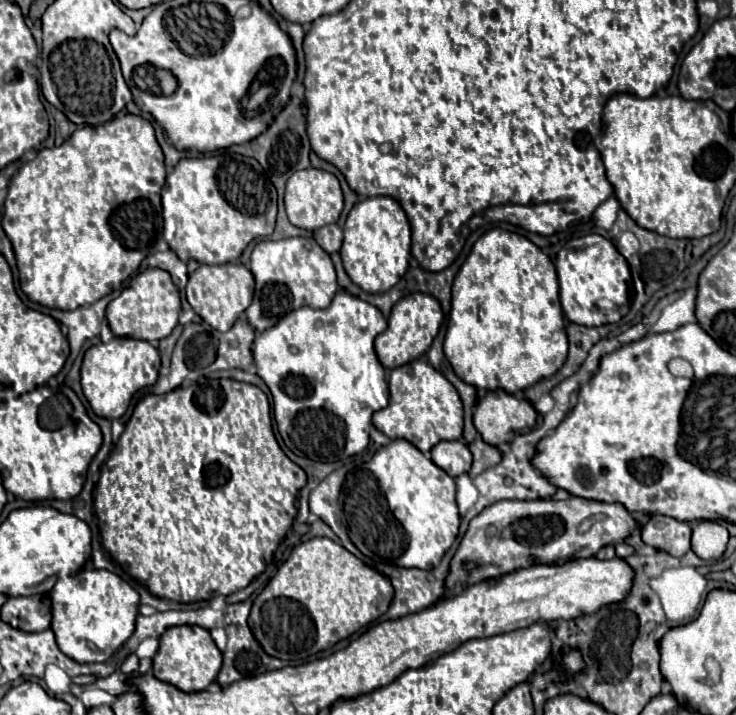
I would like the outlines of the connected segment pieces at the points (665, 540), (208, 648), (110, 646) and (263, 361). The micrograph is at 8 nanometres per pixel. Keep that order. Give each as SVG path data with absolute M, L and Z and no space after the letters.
M652 515L642 529L642 541L650 547L666 551L674 557L682 557L690 551L692 527L684 521L676 521L666 515Z
M192 625L170 627L160 637L160 649L154 657L154 675L160 681L170 683L184 693L204 691L216 679L220 667L222 667L222 653L214 645L214 641L206 629L192 627Z
M86 569L80 575L58 579L50 599L52 631L56 633L58 647L78 663L108 661L134 633L140 597L124 579L106 569Z
M338 291L326 309L300 307L254 339L254 363L274 401L274 419L284 445L312 461L342 461L362 453L370 443L372 413L388 405L388 381L374 351L374 339L388 327L378 307Z

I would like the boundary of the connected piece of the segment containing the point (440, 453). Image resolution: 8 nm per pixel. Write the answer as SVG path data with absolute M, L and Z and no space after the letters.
M440 441L432 449L432 461L450 477L468 473L472 467L472 453L462 441Z

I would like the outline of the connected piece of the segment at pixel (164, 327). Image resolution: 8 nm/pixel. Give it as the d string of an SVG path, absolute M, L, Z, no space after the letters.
M144 269L138 275L134 275L130 285L106 307L106 319L114 335L144 341L160 341L168 337L172 329L178 325L178 315L180 315L178 287L172 283L170 275L162 269Z

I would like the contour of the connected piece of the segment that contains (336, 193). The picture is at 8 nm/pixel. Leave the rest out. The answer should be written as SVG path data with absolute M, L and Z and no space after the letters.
M304 169L304 171L296 171L288 183L286 183L286 195L284 195L284 203L286 203L286 213L292 225L300 227L300 229L320 229L328 223L336 223L342 207L344 207L344 199L342 199L342 189L340 183L336 179L336 175L322 171L322 169Z

